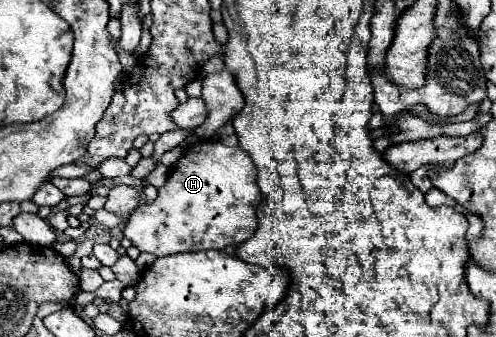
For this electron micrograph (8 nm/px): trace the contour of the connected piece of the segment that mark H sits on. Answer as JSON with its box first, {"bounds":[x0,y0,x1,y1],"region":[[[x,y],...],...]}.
{"bounds":[123,139,261,257],"region":[[[217,139],[197,141],[185,149],[167,177],[167,183],[159,189],[157,199],[151,205],[137,207],[127,219],[123,235],[133,241],[141,251],[149,251],[157,257],[201,251],[201,249],[225,249],[227,245],[241,245],[257,231],[257,207],[261,203],[261,191],[257,185],[257,167],[241,147],[227,147]]]}

